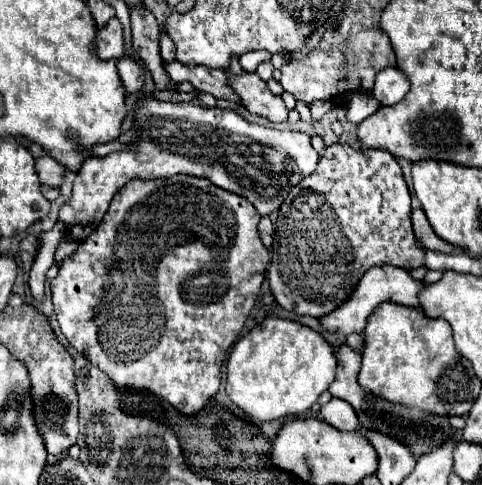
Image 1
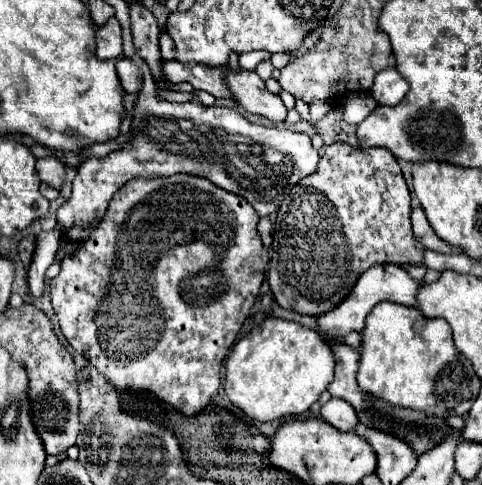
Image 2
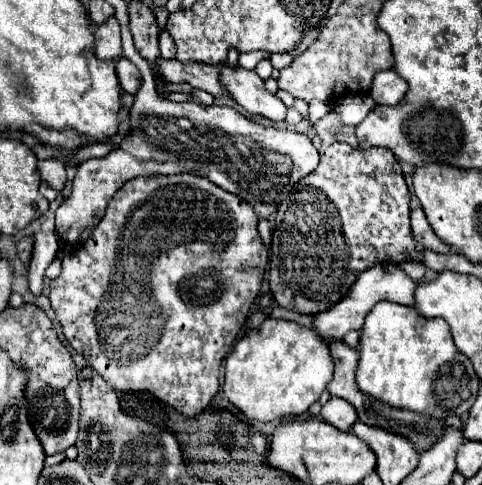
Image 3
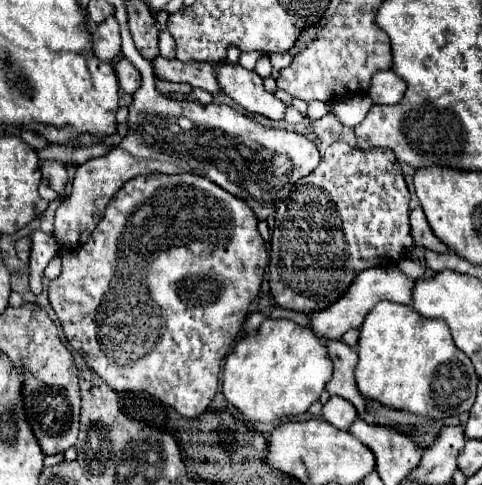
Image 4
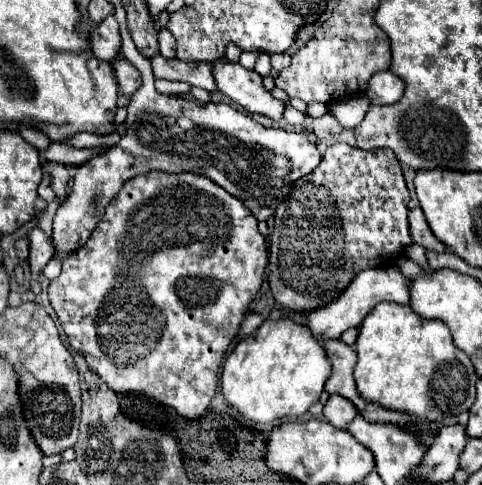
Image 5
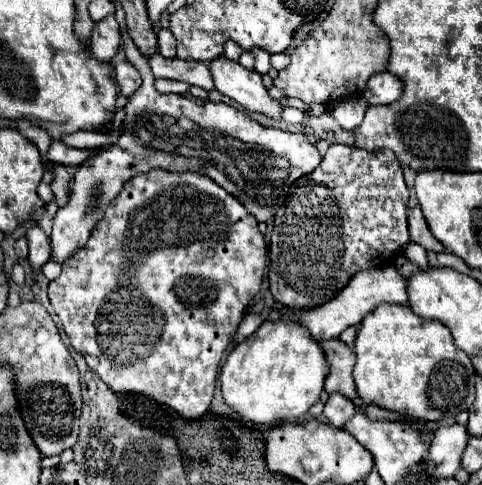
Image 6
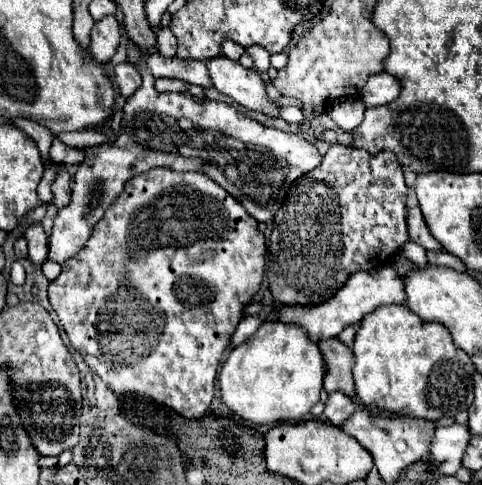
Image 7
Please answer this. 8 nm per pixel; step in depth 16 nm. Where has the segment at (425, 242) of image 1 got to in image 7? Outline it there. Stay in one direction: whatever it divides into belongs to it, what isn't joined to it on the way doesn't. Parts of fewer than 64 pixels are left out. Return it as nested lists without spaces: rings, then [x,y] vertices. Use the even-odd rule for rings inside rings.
[[[418,206],[408,210],[408,232],[410,232],[410,240],[424,246],[426,250],[434,250],[434,252],[444,250],[442,244],[438,244],[438,240],[430,234],[430,230],[428,230],[428,226],[424,222],[422,210]]]

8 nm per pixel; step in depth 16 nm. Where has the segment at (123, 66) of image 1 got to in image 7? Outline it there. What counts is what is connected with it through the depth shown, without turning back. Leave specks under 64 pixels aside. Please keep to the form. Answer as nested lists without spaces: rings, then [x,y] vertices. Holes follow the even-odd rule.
[[[120,62],[114,72],[116,72],[116,84],[124,98],[132,96],[140,88],[140,80],[142,80],[140,72],[136,68],[132,68],[130,62]]]

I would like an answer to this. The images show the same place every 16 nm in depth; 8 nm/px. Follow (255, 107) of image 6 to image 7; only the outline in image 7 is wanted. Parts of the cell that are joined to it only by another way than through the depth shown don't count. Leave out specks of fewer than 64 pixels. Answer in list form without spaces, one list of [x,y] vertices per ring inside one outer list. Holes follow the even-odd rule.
[[[224,56],[212,58],[206,62],[214,86],[236,100],[240,106],[268,114],[270,118],[280,116],[280,106],[268,98],[264,82],[256,70],[244,68],[240,62],[228,60]]]

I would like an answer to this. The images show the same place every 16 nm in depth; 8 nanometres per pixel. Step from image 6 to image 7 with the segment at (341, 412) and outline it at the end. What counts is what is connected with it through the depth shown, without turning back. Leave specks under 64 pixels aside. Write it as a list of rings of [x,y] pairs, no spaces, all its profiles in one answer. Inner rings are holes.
[[[332,392],[330,398],[328,398],[328,402],[326,402],[326,408],[324,408],[324,416],[334,426],[342,426],[342,422],[346,418],[350,418],[354,412],[356,412],[354,400],[348,398],[348,396],[344,396],[342,392]]]

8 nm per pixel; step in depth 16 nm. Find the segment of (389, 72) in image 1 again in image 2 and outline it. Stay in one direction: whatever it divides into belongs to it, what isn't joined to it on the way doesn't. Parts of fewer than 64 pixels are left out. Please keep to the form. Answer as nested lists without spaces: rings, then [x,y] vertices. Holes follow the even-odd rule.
[[[386,68],[384,72],[376,74],[374,86],[372,86],[372,96],[376,98],[378,104],[398,104],[406,92],[410,90],[408,80],[396,70],[396,68]]]

